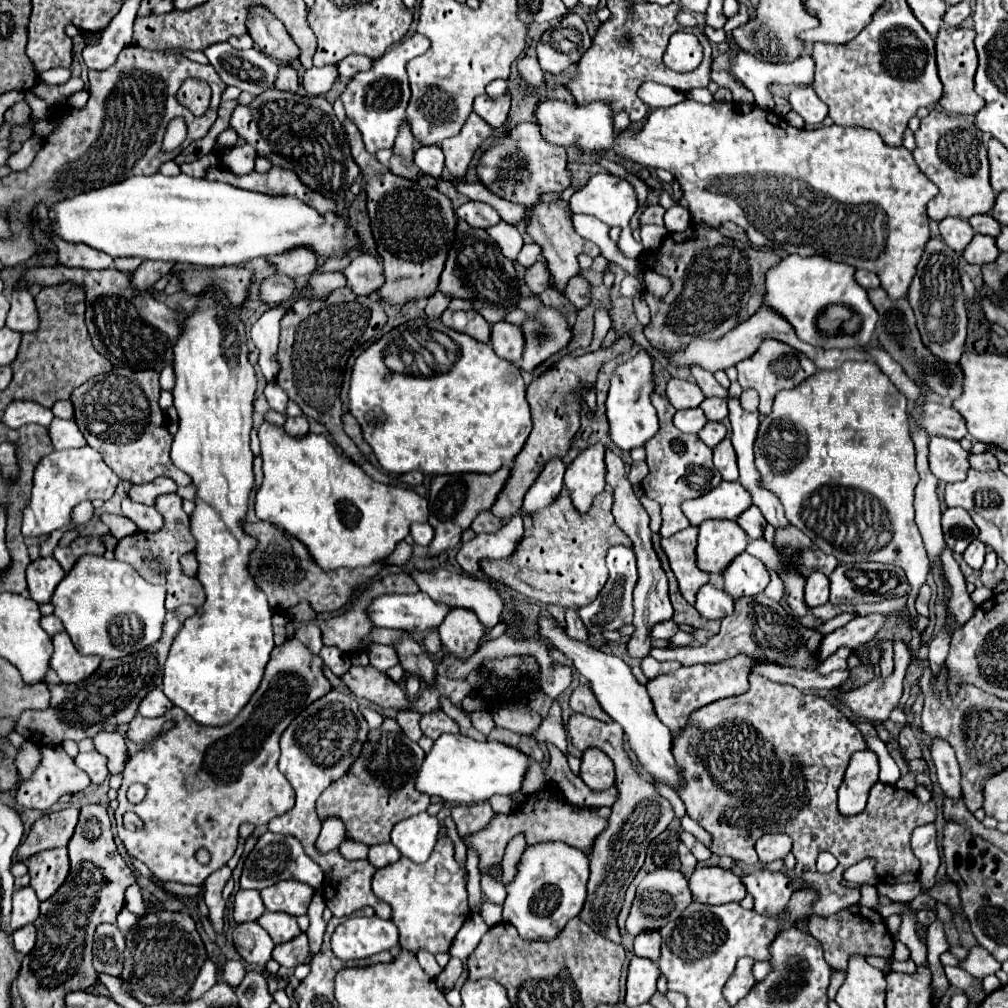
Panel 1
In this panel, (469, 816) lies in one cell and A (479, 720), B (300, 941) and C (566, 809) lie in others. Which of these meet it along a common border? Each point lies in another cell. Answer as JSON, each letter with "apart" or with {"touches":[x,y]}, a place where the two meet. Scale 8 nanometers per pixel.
{"A":"apart","B":"apart","C":{"touches":[480,829]}}

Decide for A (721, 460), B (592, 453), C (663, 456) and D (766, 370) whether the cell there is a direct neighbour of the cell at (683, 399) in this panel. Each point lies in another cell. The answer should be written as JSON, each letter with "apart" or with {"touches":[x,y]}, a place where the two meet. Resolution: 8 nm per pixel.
{"A":"apart","B":"apart","C":{"touches":[671,403]},"D":"apart"}

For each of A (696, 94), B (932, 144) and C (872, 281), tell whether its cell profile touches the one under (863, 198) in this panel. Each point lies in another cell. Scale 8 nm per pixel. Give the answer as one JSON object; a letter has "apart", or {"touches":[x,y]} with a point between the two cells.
{"A":{"touches":[699,101]},"B":{"touches":[929,179]},"C":{"touches":[871,271]}}

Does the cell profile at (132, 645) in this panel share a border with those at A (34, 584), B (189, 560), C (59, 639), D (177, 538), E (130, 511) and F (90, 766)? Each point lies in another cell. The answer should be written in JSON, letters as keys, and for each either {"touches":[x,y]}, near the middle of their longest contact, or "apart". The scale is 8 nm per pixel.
{"A":{"touches":[55,587]},"B":"apart","C":{"touches":[77,649]},"D":{"touches":[146,580]},"E":"apart","F":"apart"}

